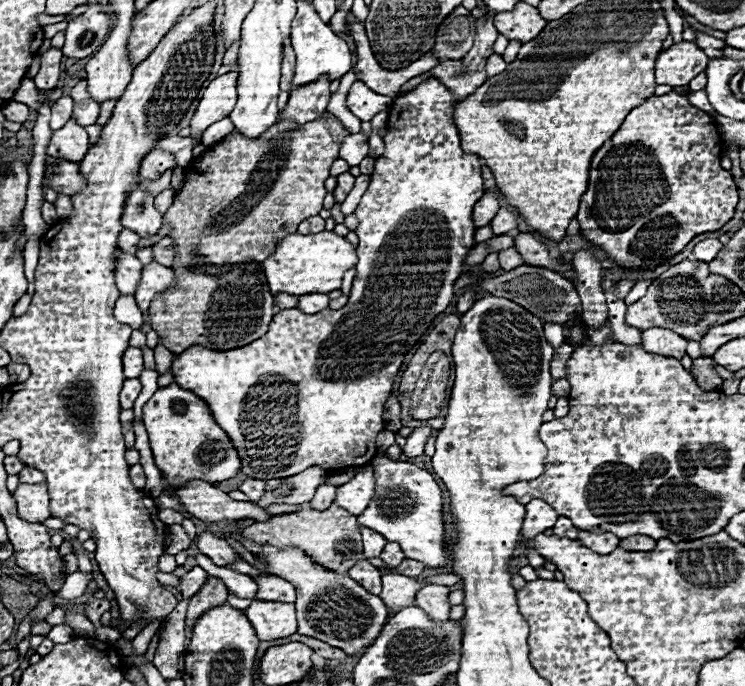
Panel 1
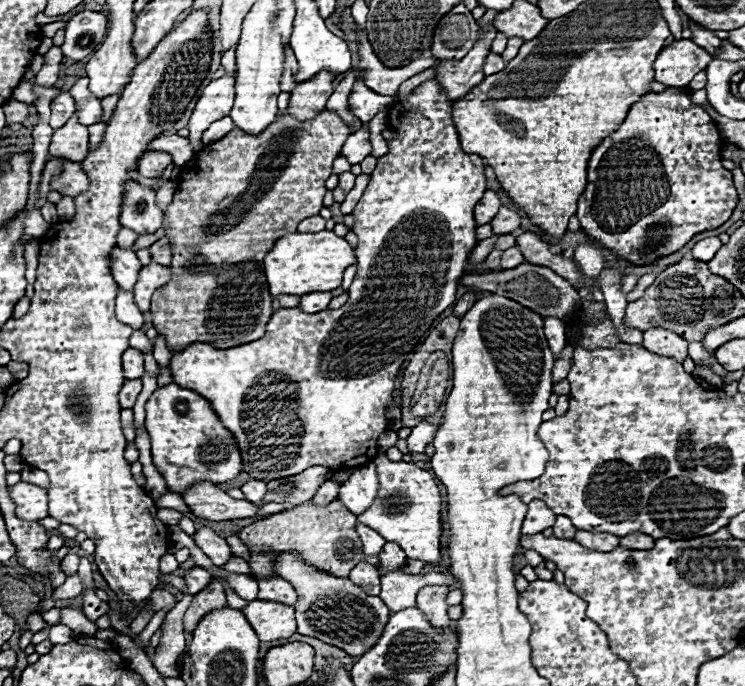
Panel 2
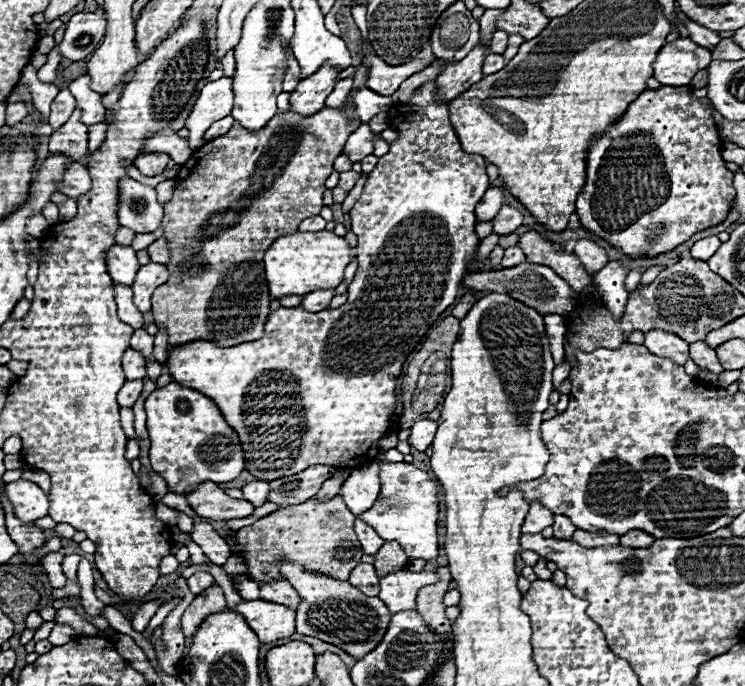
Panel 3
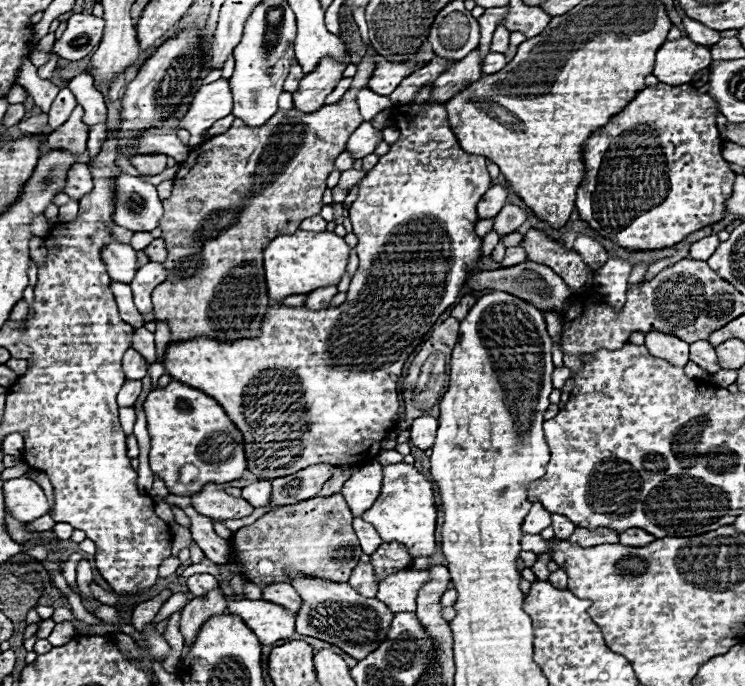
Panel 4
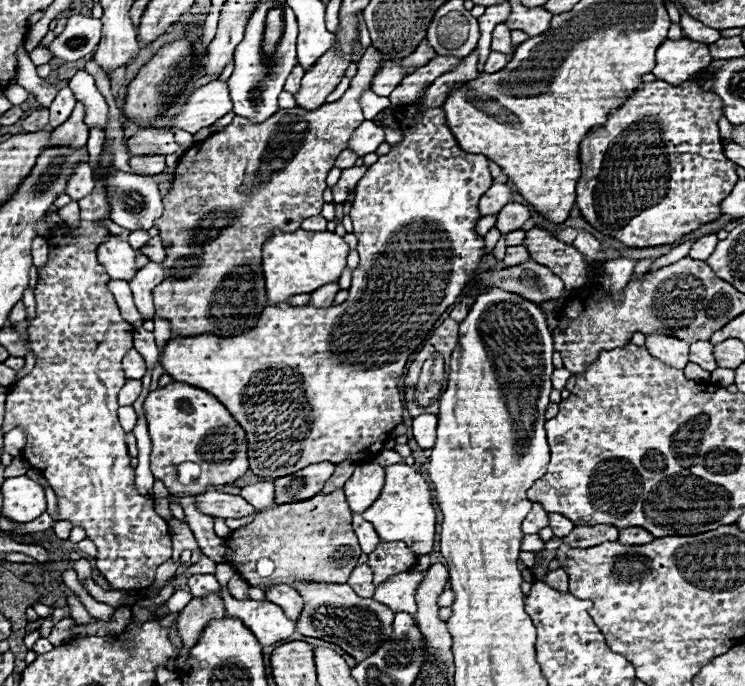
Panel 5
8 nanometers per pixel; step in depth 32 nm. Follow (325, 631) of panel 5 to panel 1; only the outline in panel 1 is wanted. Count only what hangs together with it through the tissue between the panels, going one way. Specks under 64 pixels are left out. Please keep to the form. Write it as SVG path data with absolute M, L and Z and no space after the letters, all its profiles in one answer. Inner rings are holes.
M250 518L236 520L232 526L226 526L222 530L222 536L242 542L248 552L252 552L254 556L258 556L266 564L268 572L294 584L296 594L298 594L296 596L296 614L298 614L298 632L300 634L310 636L310 638L318 638L330 646L344 650L350 656L360 652L362 648L370 646L380 636L380 630L386 624L388 610L378 596L366 592L348 574L340 576L340 574L312 562L312 558L306 556L302 552L302 548L282 548L280 550L276 546L256 544L256 542L244 538L242 532L250 524L254 524L254 520L250 520Z

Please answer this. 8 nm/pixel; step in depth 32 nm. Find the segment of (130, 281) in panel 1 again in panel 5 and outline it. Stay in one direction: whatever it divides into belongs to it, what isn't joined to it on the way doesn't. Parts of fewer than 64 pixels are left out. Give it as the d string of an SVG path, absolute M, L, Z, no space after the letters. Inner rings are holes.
M110 236L108 242L104 242L98 248L98 260L106 268L106 272L112 280L130 282L134 278L136 250L128 242L120 240L118 236Z

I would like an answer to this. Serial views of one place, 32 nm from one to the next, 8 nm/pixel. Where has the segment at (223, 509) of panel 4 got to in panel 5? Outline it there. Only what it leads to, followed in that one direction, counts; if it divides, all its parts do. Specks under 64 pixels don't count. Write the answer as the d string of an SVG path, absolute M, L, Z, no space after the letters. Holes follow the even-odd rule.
M210 486L206 492L196 496L196 508L200 508L202 514L208 514L212 518L244 518L254 512L254 508L242 500L242 496L224 494L222 490Z

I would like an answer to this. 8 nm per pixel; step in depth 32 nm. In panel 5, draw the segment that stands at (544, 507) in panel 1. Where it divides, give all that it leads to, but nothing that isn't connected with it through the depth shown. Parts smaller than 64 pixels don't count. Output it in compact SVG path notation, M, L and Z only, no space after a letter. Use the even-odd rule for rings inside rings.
M534 504L532 506L532 510L530 510L530 514L526 516L526 520L524 520L524 526L522 526L522 530L524 530L524 534L538 534L542 528L546 528L550 524L550 518L548 518L548 512L542 508L542 504Z

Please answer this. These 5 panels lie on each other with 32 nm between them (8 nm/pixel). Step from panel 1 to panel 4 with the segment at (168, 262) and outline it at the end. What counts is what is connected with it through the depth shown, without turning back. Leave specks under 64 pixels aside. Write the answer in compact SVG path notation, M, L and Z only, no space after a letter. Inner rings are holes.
M156 238L148 248L144 248L144 252L150 256L152 262L166 262L166 256L168 256L168 250L166 250L166 244L162 238Z

